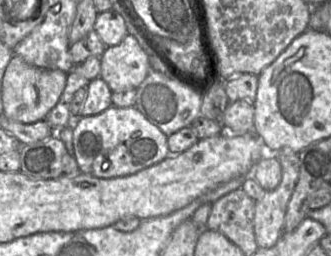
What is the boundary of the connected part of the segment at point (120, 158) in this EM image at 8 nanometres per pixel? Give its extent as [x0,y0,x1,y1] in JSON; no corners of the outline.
[73,106,170,178]

